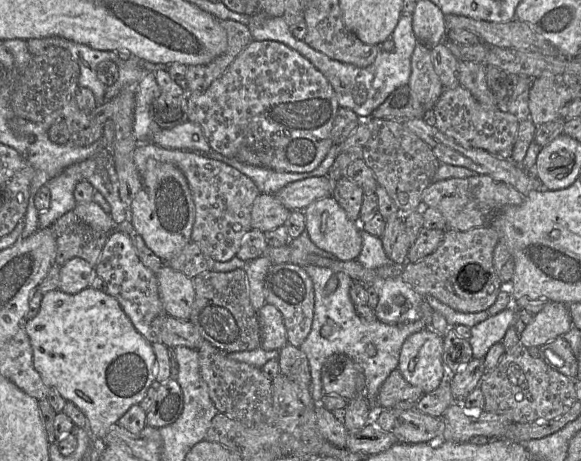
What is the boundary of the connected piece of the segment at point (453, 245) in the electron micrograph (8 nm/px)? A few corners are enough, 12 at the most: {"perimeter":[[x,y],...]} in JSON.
{"perimeter":[[490,226],[446,229],[399,277],[453,310],[486,311],[502,287]]}

